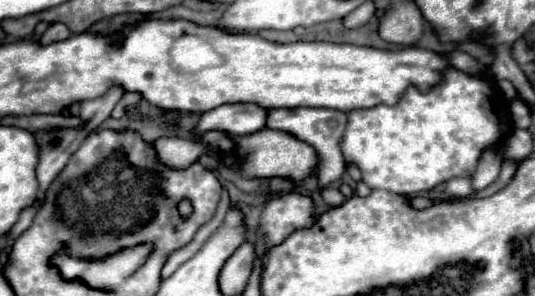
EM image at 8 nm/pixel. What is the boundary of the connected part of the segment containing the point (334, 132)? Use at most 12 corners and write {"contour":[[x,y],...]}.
{"contour":[[272,109],[268,129],[310,143],[320,155],[318,191],[340,181],[346,159],[338,141],[346,113]]}

